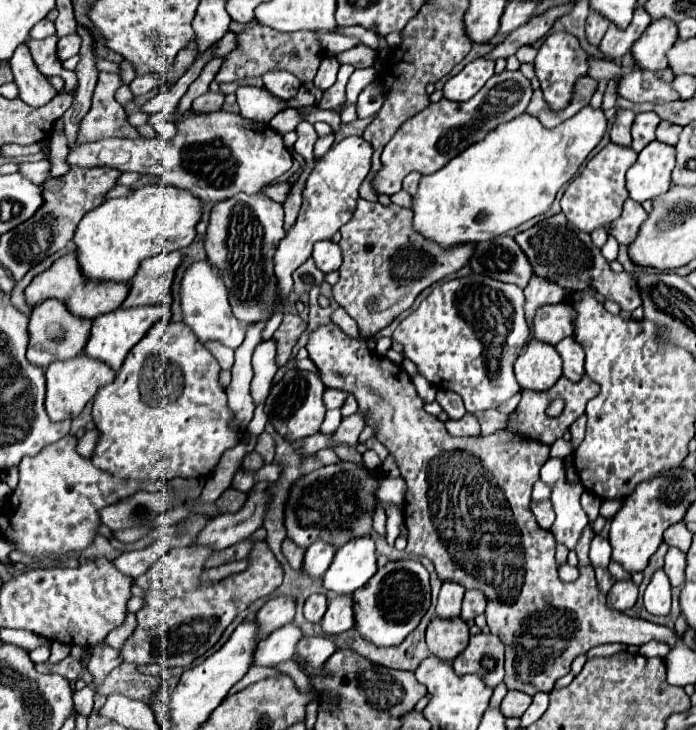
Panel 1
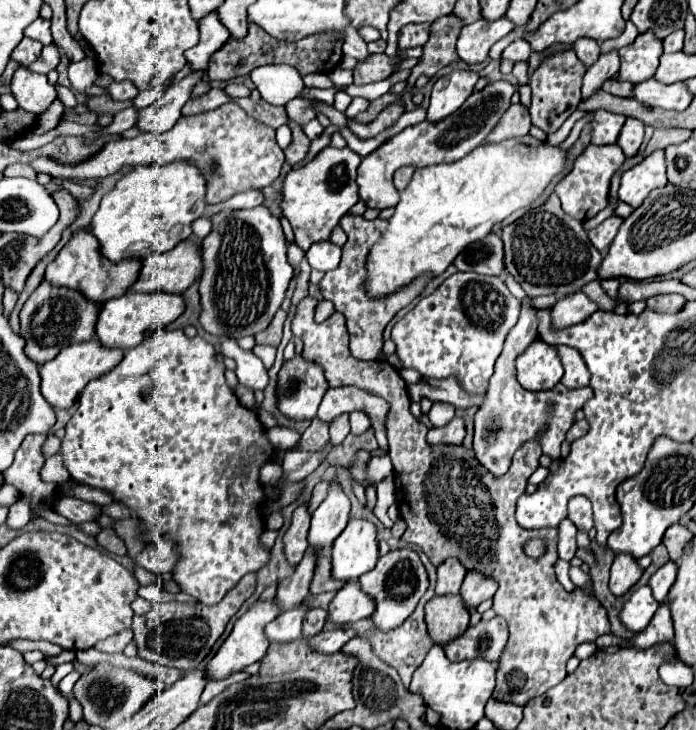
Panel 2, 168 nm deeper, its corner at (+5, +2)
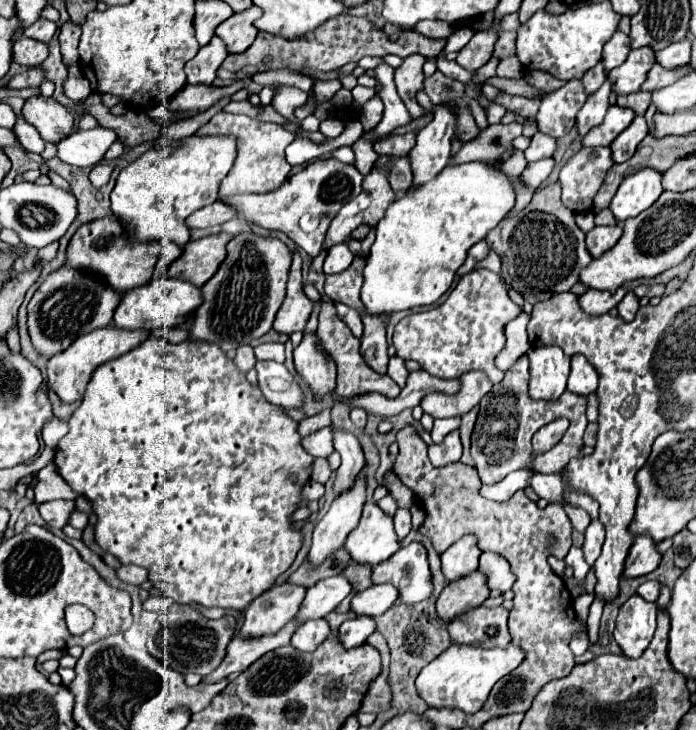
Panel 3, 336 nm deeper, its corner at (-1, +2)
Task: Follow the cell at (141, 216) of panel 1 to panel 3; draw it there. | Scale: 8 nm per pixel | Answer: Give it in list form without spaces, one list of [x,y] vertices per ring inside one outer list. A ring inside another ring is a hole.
[[[188,136],[188,142],[184,142],[178,150],[166,152],[166,150],[148,150],[144,152],[136,162],[128,164],[110,194],[112,202],[112,214],[122,224],[124,234],[130,240],[136,242],[154,242],[154,240],[170,240],[178,246],[184,246],[190,240],[190,228],[186,224],[186,218],[194,214],[196,210],[204,208],[206,204],[212,204],[218,200],[218,186],[222,178],[232,168],[232,162],[236,158],[236,138],[234,136]]]

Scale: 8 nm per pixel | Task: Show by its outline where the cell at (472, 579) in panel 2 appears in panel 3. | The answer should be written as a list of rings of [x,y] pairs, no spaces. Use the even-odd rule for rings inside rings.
[[[484,552],[480,556],[480,566],[478,572],[482,572],[488,580],[488,588],[492,594],[502,594],[512,588],[514,584],[514,574],[510,570],[510,564],[506,558],[494,554],[494,552]]]

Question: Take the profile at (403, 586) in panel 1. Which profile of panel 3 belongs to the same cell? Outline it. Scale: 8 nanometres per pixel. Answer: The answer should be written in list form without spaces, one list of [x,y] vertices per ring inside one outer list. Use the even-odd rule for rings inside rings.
[[[412,542],[400,548],[390,560],[372,570],[372,584],[392,584],[398,588],[398,602],[414,606],[432,594],[432,572],[426,548]]]

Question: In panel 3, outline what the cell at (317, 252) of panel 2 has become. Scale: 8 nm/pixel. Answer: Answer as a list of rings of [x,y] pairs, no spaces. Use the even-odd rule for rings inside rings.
[[[336,244],[328,250],[326,262],[324,262],[324,274],[338,274],[346,270],[352,264],[354,254],[348,250],[346,244]]]

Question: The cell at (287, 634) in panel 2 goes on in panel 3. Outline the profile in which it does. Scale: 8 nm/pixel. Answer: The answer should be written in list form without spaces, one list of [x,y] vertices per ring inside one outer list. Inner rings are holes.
[[[332,576],[332,578],[318,580],[314,586],[306,590],[306,598],[294,620],[298,624],[304,624],[314,618],[324,618],[350,594],[350,590],[352,590],[350,582],[344,576]]]

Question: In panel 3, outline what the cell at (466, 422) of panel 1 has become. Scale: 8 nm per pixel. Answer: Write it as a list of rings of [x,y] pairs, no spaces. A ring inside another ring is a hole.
[[[460,430],[450,432],[440,444],[428,446],[428,456],[434,466],[444,466],[450,462],[460,460],[462,456],[462,442],[460,442]]]

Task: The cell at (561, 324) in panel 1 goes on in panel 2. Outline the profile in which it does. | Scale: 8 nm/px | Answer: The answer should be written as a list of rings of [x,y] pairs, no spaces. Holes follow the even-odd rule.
[[[582,290],[574,292],[562,300],[558,300],[552,308],[552,326],[554,328],[568,328],[572,324],[580,324],[592,312],[596,312],[598,306],[592,302]]]

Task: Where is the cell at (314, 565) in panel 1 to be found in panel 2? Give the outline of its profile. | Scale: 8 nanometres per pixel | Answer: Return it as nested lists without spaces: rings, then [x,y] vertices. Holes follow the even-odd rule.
[[[330,480],[328,496],[312,514],[312,526],[308,534],[308,544],[320,550],[330,550],[332,542],[348,524],[350,500],[344,494],[338,480]]]

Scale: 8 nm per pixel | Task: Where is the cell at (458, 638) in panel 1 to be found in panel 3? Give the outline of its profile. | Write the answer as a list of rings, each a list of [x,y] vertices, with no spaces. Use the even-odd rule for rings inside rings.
[[[472,572],[472,576],[464,576],[462,580],[446,584],[436,600],[436,612],[444,622],[452,622],[454,616],[458,618],[464,612],[478,608],[488,594],[486,578],[482,578],[478,572]]]

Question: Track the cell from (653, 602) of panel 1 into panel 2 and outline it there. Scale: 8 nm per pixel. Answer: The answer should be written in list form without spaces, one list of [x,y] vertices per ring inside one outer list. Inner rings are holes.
[[[648,586],[638,588],[622,606],[620,610],[620,622],[634,634],[640,634],[648,622],[652,620],[654,612],[658,608],[658,602],[652,598],[652,592]]]

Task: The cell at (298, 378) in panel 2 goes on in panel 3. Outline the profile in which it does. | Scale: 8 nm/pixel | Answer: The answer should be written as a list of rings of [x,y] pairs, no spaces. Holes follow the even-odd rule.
[[[304,334],[298,348],[294,348],[294,368],[302,382],[306,382],[316,400],[328,396],[336,388],[336,364],[320,348],[316,334]]]

